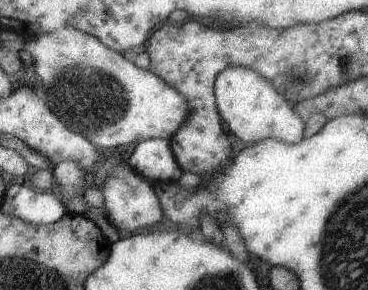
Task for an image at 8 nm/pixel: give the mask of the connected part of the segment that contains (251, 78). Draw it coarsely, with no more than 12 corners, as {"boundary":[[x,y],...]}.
{"boundary":[[225,67],[216,103],[243,145],[303,138],[300,114],[260,72]]}

